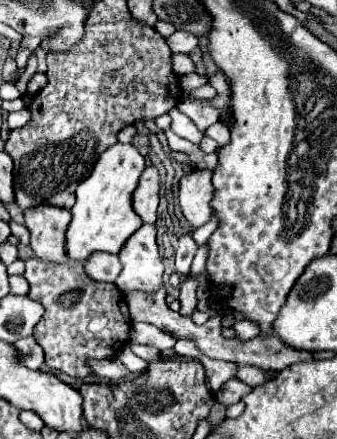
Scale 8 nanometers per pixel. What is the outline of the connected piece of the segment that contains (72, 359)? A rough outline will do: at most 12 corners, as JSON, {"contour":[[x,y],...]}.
{"contour":[[32,258],[46,366],[76,378],[112,358],[130,316],[116,284]]}

